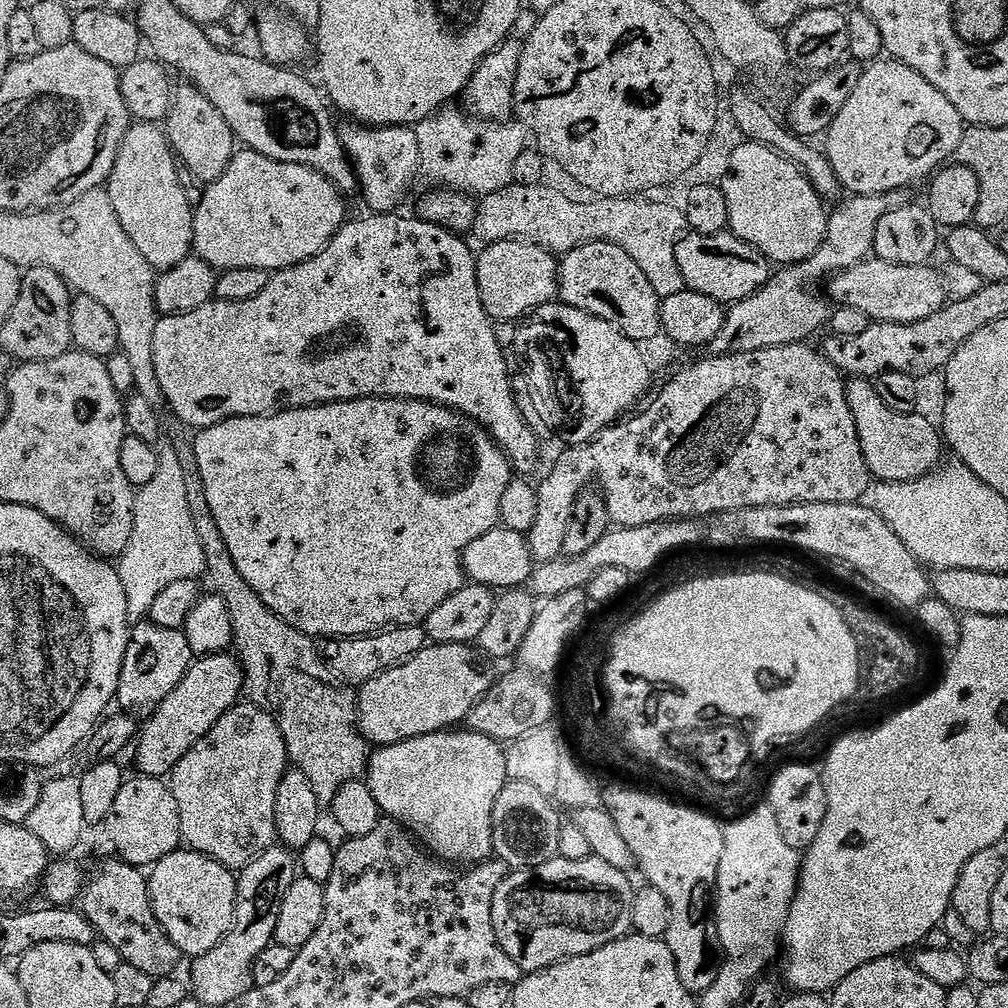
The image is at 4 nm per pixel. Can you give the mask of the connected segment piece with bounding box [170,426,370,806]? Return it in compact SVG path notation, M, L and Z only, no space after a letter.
M176 426L172 432L172 440L170 447L178 454L178 462L182 462L182 471L186 473L186 502L190 502L190 518L194 518L194 530L198 533L198 542L202 546L202 554L206 554L206 580L212 583L211 591L215 595L222 598L222 602L226 602L226 610L230 610L230 626L232 627L232 639L234 641L234 652L238 657L240 665L244 668L244 692L247 699L256 707L261 708L264 712L274 718L274 722L278 722L278 730L282 730L284 741L286 742L286 750L288 751L288 759L291 767L297 772L306 774L306 778L310 781L310 786L314 790L314 794L318 794L321 805L331 805L333 798L338 794L338 790L342 790L342 786L346 786L357 778L365 775L370 759L370 745L364 739L360 732L358 723L358 692L353 685L340 679L335 672L330 670L330 666L320 657L320 650L317 641L313 637L308 636L305 632L300 632L294 626L290 626L290 622L286 622L282 618L278 618L278 614L274 614L274 610L270 610L270 606L266 606L266 602L262 602L262 598L258 598L258 594L254 594L254 590L250 590L250 582L246 582L246 578L242 578L242 574L238 574L238 566L234 566L234 558L230 558L230 549L227 548L226 542L222 538L222 530L218 530L218 522L214 522L214 514L210 514L210 502L206 502L206 490L202 486L202 478L198 470L198 458L196 457L196 445L190 439L189 433L183 427Z

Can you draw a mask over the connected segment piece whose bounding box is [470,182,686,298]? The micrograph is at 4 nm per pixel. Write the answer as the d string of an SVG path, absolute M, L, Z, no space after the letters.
M515 182L502 190L483 197L476 210L476 220L471 235L481 240L481 245L497 244L503 240L528 240L540 244L547 252L563 254L595 240L605 240L614 246L622 246L634 262L638 262L642 274L650 278L654 294L661 298L685 291L682 270L678 270L676 247L686 232L683 211L675 203L659 204L643 198L587 198L571 200L556 188L522 186Z

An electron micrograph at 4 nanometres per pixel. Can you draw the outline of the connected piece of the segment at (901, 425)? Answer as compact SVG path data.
M853 376L845 383L844 389L846 402L850 402L850 414L854 414L854 426L858 426L858 442L862 442L868 473L877 481L910 482L940 467L940 455L946 452L946 444L937 425L935 428L926 417L920 416L919 411L890 410L869 377Z

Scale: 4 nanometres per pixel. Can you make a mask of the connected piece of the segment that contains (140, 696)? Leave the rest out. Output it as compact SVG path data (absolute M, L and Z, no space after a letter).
M140 622L131 629L126 658L122 662L122 674L118 678L116 700L128 714L136 712L151 713L182 682L182 678L192 667L194 657L190 642L186 642L183 631L179 628L167 629L151 622Z

